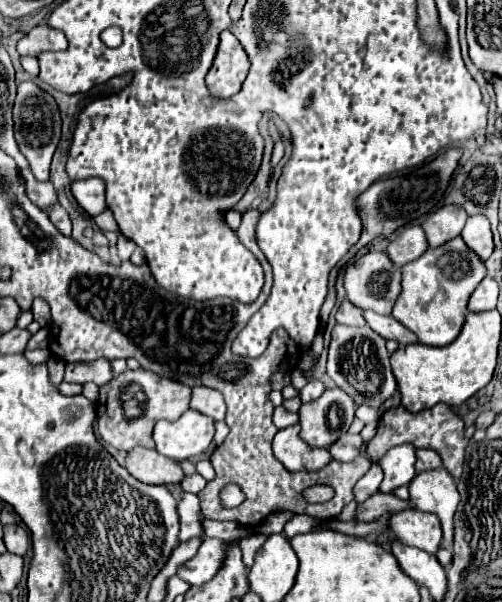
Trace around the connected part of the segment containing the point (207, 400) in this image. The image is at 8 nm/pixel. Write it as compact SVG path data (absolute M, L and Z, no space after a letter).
M192 387L192 399L190 399L190 407L202 415L208 415L212 417L214 421L220 421L224 419L224 413L226 413L226 405L224 405L224 399L218 391L214 389L208 389L208 387Z

